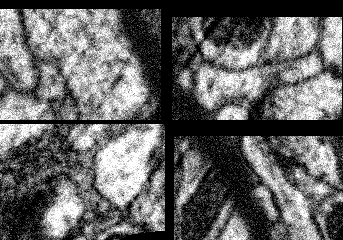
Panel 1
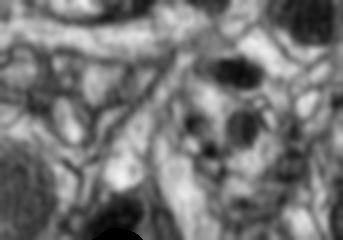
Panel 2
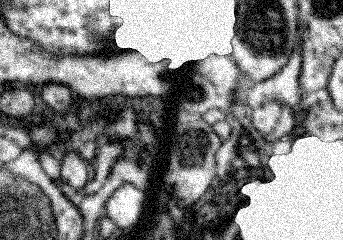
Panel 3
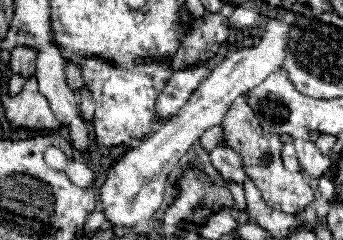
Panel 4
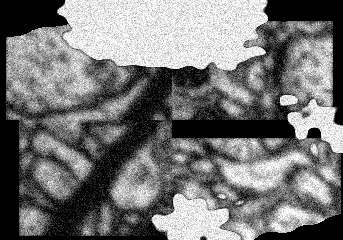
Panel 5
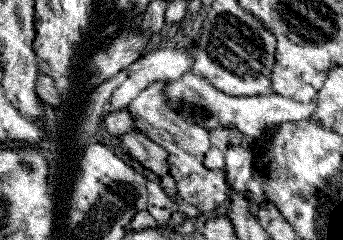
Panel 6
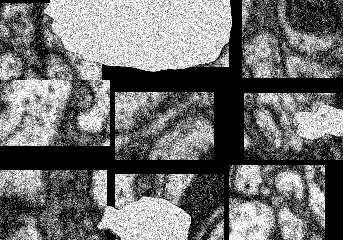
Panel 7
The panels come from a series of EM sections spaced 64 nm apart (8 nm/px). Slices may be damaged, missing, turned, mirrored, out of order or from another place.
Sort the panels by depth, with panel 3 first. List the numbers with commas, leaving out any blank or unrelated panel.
3, 2, 5, 4, 6, 1, 7

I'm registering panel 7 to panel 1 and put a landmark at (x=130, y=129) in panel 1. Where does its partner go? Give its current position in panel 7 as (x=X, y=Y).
(x=122, y=146)

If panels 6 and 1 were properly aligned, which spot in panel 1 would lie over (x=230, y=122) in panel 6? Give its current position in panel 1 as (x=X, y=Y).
(x=234, y=100)

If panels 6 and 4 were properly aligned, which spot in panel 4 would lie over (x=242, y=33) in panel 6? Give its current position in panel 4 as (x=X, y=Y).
(x=323, y=36)

